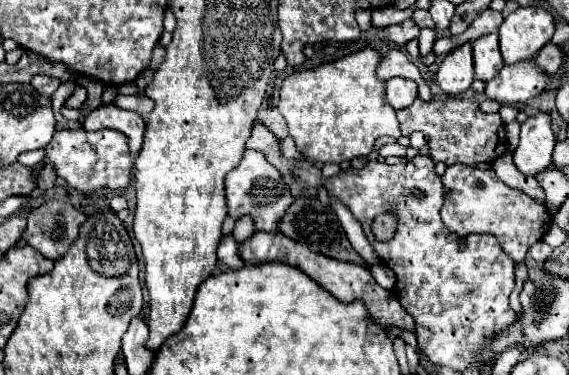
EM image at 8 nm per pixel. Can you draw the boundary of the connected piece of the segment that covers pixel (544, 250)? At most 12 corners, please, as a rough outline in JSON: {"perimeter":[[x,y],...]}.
{"perimeter":[[539,240],[533,244],[529,254],[537,262],[551,258],[551,248],[547,242]]}

